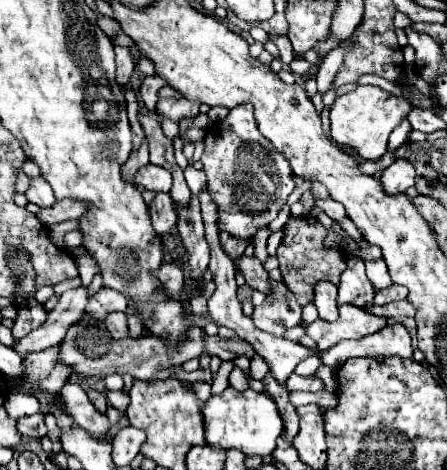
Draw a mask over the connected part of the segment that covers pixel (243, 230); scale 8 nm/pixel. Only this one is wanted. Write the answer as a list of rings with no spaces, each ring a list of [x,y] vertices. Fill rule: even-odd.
[[[245,103],[233,107],[229,115],[211,125],[205,135],[205,153],[201,157],[207,175],[207,191],[217,203],[217,227],[235,239],[253,239],[259,229],[265,229],[287,203],[289,193],[295,189],[291,167],[283,155],[259,133],[253,115],[253,105]]]

